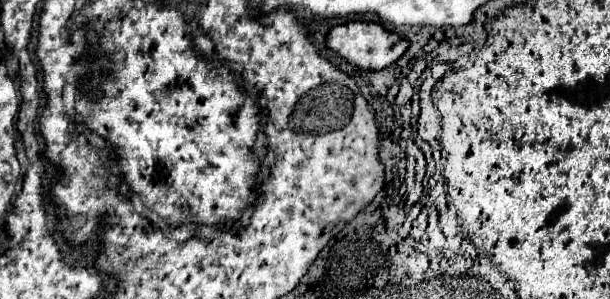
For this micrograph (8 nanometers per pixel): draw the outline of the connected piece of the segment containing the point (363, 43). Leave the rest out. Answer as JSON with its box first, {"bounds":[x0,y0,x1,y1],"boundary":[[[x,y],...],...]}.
{"bounds":[326,22,408,70],"boundary":[[[350,22],[342,26],[334,26],[326,36],[326,48],[332,50],[338,58],[362,68],[362,70],[382,70],[384,66],[396,62],[404,50],[408,48],[408,42],[400,38],[398,34],[388,32],[380,24],[374,22]]]}

